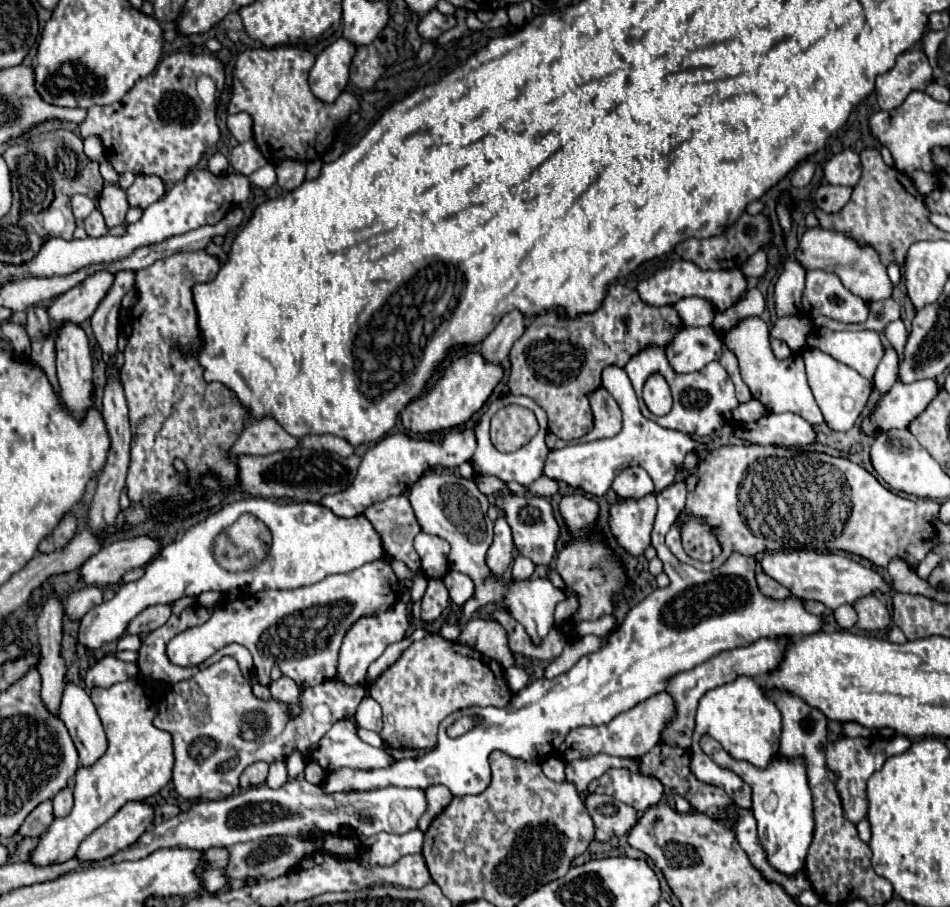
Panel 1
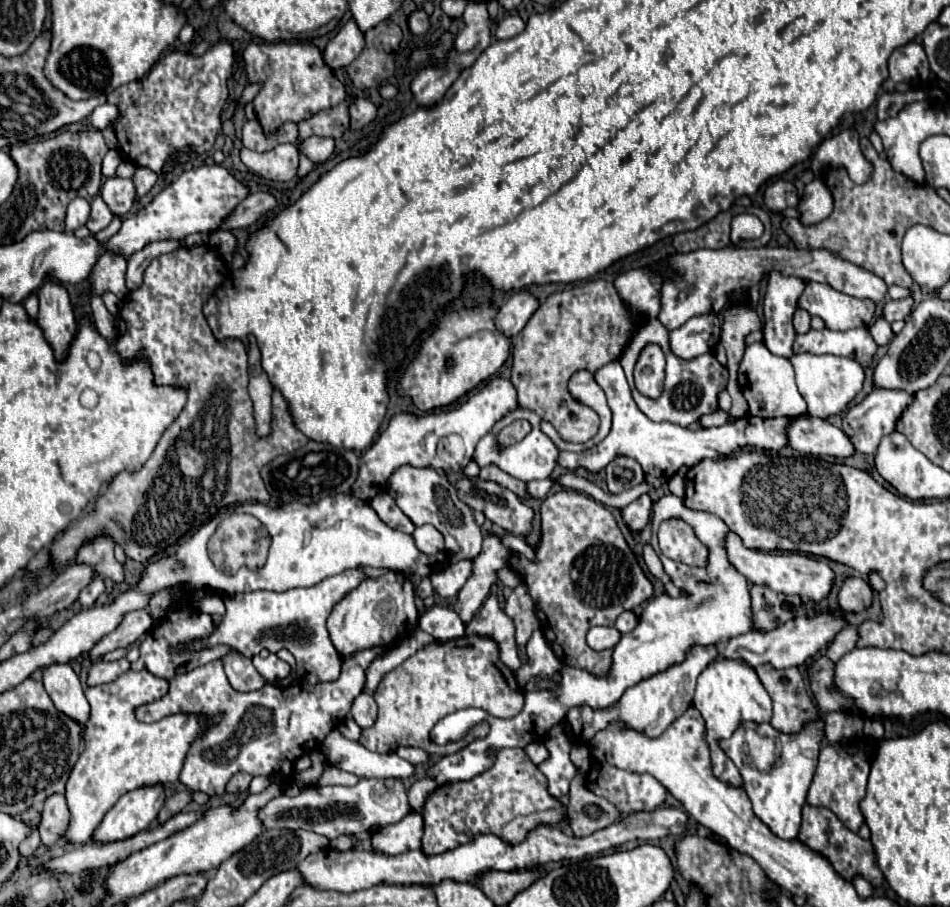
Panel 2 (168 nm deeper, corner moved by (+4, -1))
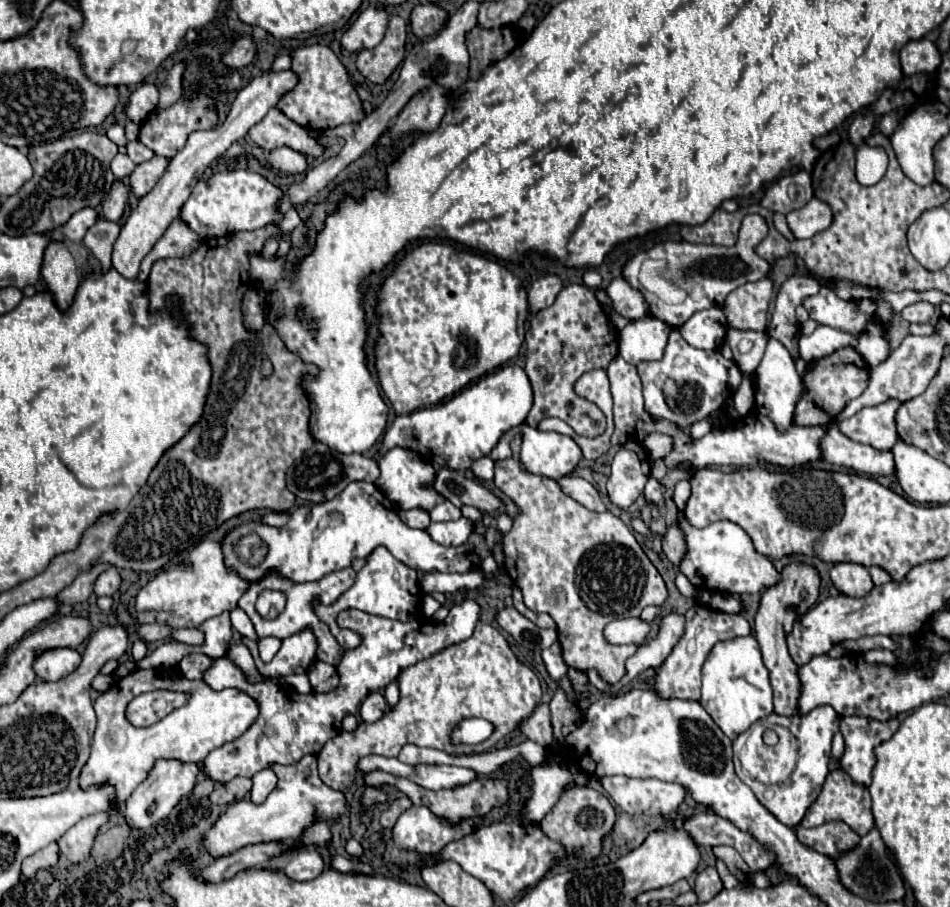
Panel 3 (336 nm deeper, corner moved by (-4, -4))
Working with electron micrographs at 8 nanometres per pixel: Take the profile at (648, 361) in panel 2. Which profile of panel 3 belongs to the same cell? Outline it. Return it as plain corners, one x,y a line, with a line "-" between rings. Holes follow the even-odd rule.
654,316
632,320
618,334
618,352
624,360
660,360
670,332
672,328

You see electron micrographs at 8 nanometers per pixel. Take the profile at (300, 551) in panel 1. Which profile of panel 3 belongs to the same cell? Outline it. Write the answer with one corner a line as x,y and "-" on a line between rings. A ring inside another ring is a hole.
358,482
348,484
334,500
326,500
322,504
304,504
294,508
290,522
284,528
272,528
262,524
260,520
246,522
232,532
224,536
224,554
228,568
236,570
242,578
256,582
264,576
276,572
284,578
290,578
294,582
312,582
322,578
328,572
342,570
350,566
352,558
366,558
376,546
386,546
400,562
406,566
420,570
420,572
468,572
472,568
478,568
482,558
492,556
494,546
504,540
504,534
494,528
486,526
482,534
472,532
466,544
462,546
442,546
434,544
430,540
430,534
420,528
410,528
402,522
398,516
398,508
386,500
382,490
376,484
370,482
-
248,530
256,532
260,540
268,546
266,558
258,566
248,566
238,558
234,552
234,544
248,534

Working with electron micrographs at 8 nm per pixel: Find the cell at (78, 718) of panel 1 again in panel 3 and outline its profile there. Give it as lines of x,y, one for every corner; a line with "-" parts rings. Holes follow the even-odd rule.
50,648
34,660
34,672
38,678
52,682
60,680
72,670
76,670
80,664
80,654
74,648

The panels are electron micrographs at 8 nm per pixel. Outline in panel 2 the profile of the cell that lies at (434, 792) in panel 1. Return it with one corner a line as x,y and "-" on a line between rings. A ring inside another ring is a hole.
432,779
414,781
414,785
408,789
408,799
410,799
410,805
416,813
422,813
422,805
426,803
426,797
430,797
430,793
434,793
436,787
438,785

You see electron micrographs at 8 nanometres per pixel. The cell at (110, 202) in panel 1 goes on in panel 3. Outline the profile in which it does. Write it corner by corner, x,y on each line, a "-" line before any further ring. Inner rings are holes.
154,156
152,160
138,164
136,170
130,174
130,190
138,198
146,196
156,186
156,182
162,178
168,164
170,164
170,158
164,158
164,156

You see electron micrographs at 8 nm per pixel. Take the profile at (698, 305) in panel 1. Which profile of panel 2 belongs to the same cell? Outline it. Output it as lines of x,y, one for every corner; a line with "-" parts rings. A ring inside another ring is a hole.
738,215
732,219
734,235
732,235
732,245
726,249
700,249
688,255
676,255
670,257
668,263
674,267
676,277
666,281
662,287
662,309
660,309
660,323
666,329
678,329
682,327
688,319
706,315
706,313
720,313
724,305
728,303
728,297
742,289
742,287
752,287
754,283
760,281
768,271
780,271
784,275
796,275
804,281
818,281
818,283
828,283
840,293
846,293
856,299
870,299
874,303
884,301
888,285
874,273
862,269
860,265
854,265
834,251
828,249
740,249
734,243
734,237
744,237
748,233
748,217
750,215

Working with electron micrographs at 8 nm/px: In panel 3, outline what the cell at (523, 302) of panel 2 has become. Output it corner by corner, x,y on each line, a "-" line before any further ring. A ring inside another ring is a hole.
548,274
538,278
528,290
528,308
538,312
550,306
556,300
556,294
562,290
562,280
556,274

